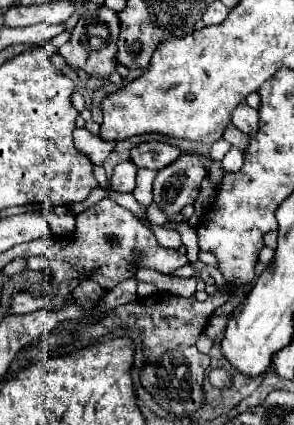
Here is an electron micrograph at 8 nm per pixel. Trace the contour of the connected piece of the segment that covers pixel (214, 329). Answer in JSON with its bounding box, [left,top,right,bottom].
[205,313,229,339]

